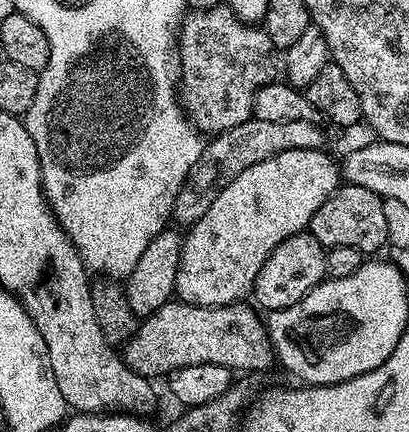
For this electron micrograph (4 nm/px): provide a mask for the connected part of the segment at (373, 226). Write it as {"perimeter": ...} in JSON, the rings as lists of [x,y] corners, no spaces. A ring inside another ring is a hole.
{"perimeter":[[[342,183],[315,210],[309,223],[308,233],[314,236],[321,247],[328,250],[335,246],[351,246],[351,250],[359,250],[362,254],[377,254],[387,244],[387,221],[383,215],[383,199],[371,190],[363,190],[363,186]]]}

